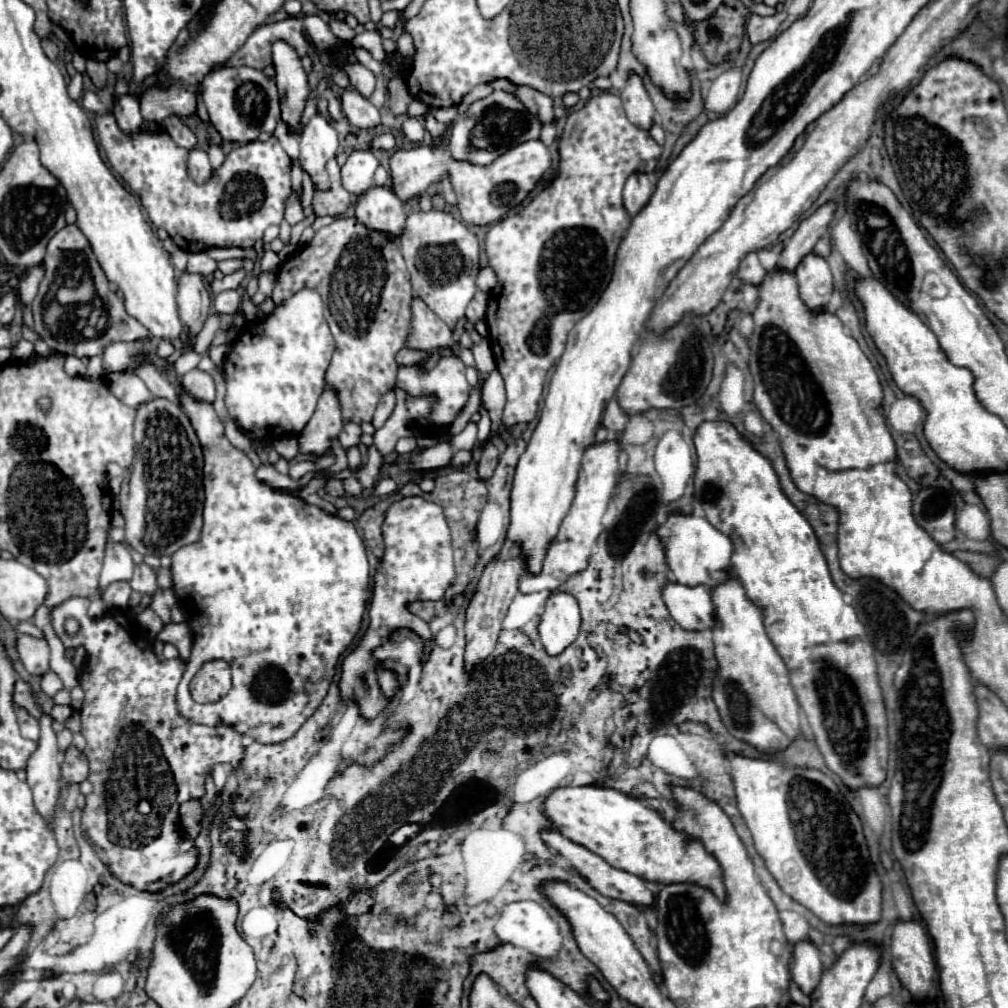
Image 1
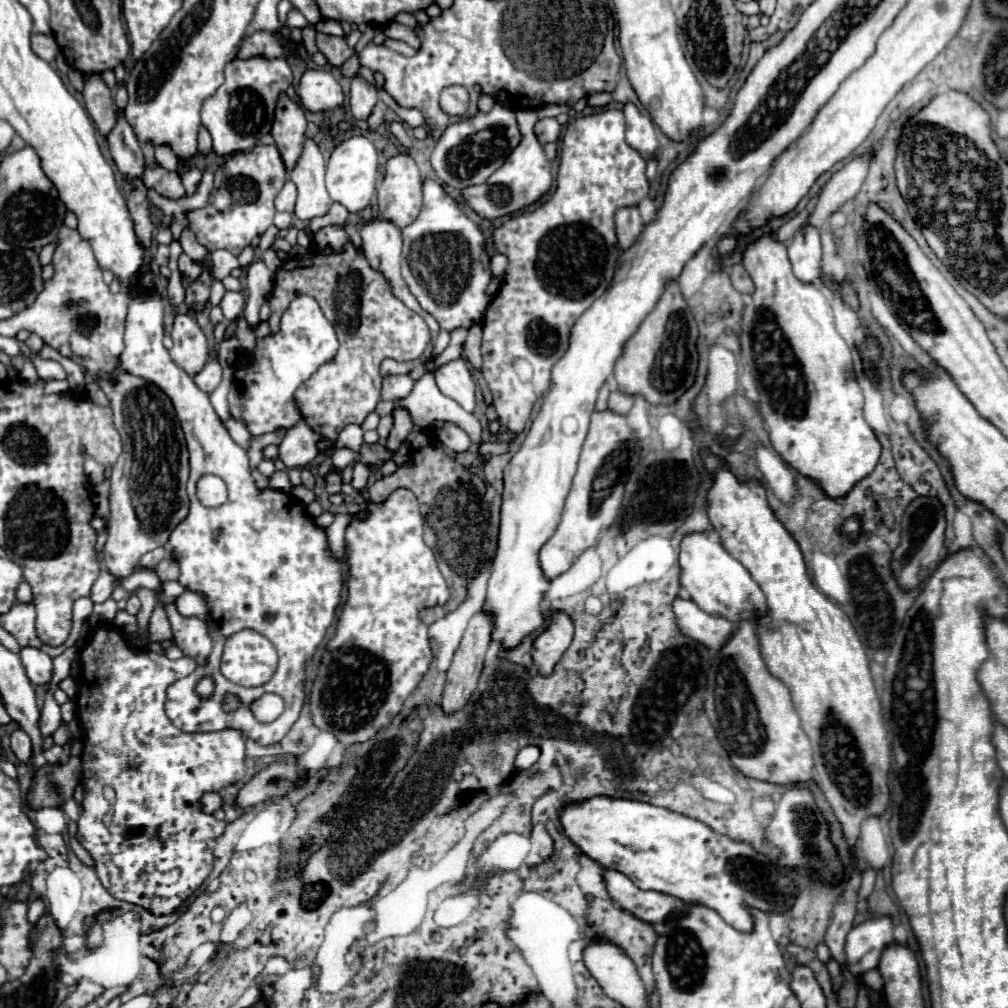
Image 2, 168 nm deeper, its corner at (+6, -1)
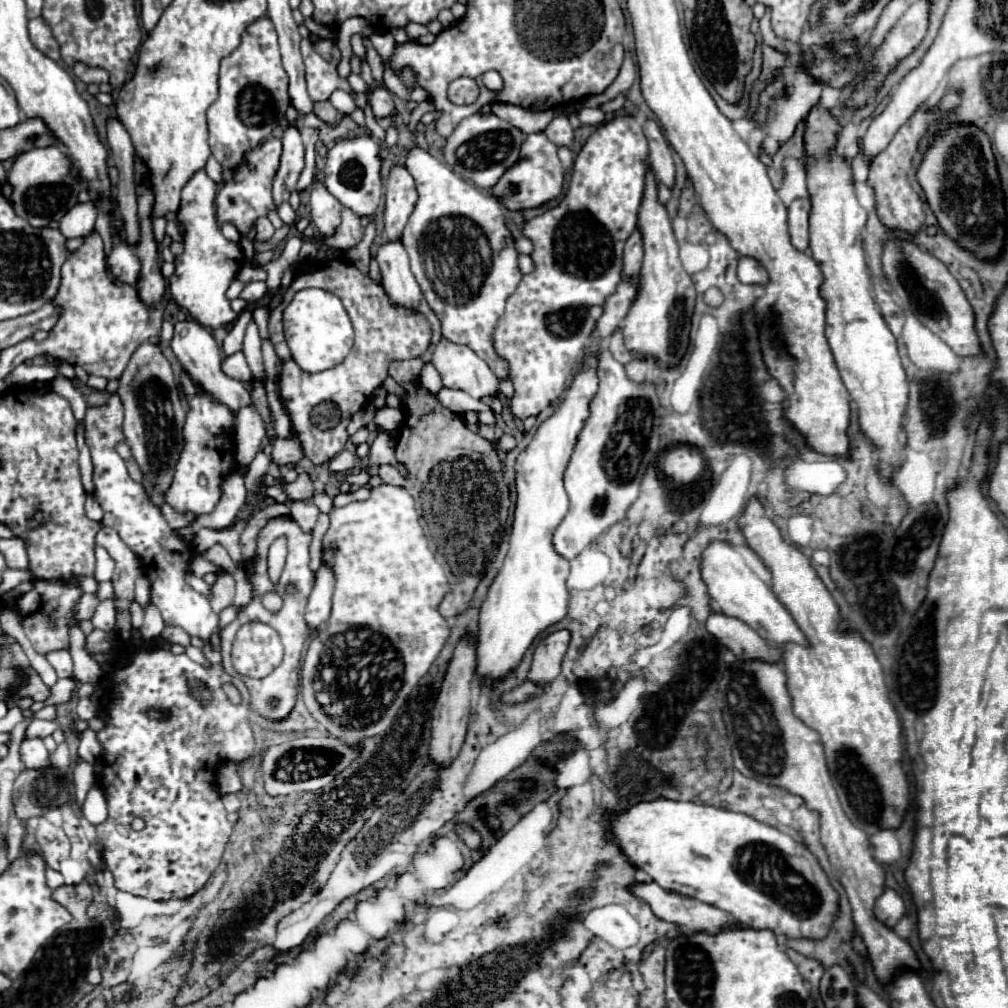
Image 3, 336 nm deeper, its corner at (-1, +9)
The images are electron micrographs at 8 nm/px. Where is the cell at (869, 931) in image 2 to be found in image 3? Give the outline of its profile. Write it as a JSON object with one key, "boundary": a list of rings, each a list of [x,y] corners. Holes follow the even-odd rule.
{"boundary":[[[887,888],[887,890],[881,894],[881,898],[877,900],[877,904],[875,904],[875,916],[877,916],[883,924],[887,924],[887,926],[895,926],[897,920],[899,920],[903,914],[905,914],[903,898],[901,898],[895,890]]]}

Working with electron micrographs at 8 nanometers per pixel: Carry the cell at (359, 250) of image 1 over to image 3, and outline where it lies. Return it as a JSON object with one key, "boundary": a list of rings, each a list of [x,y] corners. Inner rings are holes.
{"boundary":[[[335,260],[327,268],[321,268],[313,274],[299,274],[293,280],[291,288],[283,296],[283,302],[269,316],[269,336],[275,346],[277,358],[281,362],[281,378],[279,378],[281,402],[291,418],[291,426],[299,442],[303,444],[303,454],[313,464],[325,464],[345,448],[345,442],[349,440],[347,424],[351,416],[359,408],[363,408],[363,404],[383,384],[383,380],[387,378],[389,364],[399,358],[407,360],[407,358],[421,356],[429,346],[431,328],[425,316],[401,306],[393,306],[383,286],[375,284],[369,276],[363,276],[355,266]],[[311,286],[323,288],[339,296],[355,328],[355,344],[351,354],[339,366],[325,372],[317,372],[317,374],[303,372],[295,364],[287,348],[287,342],[283,336],[283,324],[281,324],[283,308],[291,302],[295,292],[303,288],[311,288]],[[313,412],[317,414],[315,422],[313,422]]]}

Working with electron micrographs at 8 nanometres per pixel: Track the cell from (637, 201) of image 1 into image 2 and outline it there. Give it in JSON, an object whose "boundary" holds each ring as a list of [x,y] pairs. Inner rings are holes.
{"boundary":[[[638,206],[616,210],[616,234],[618,234],[618,244],[622,246],[622,250],[634,244],[642,228],[644,228],[644,220],[640,216]]]}

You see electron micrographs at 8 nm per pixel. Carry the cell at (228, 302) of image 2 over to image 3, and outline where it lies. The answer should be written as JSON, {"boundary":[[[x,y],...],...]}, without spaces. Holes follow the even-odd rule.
{"boundary":[[[249,282],[247,286],[245,286],[245,290],[241,292],[241,298],[243,300],[247,300],[249,304],[255,304],[255,302],[259,302],[259,300],[263,300],[265,296],[267,296],[267,284],[265,282]]]}

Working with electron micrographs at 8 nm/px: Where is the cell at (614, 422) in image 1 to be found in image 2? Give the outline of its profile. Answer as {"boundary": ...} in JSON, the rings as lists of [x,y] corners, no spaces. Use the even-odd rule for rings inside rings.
{"boundary":[[[614,390],[608,398],[608,408],[616,414],[628,414],[630,408],[634,404],[634,396],[628,396],[628,394],[622,394],[618,390]]]}

